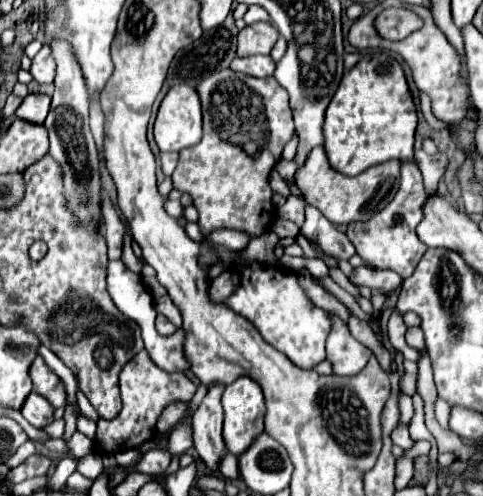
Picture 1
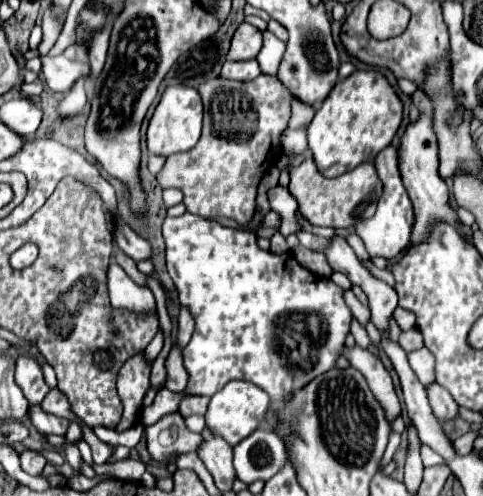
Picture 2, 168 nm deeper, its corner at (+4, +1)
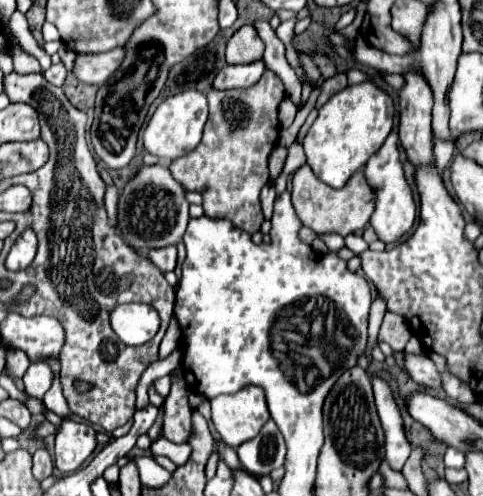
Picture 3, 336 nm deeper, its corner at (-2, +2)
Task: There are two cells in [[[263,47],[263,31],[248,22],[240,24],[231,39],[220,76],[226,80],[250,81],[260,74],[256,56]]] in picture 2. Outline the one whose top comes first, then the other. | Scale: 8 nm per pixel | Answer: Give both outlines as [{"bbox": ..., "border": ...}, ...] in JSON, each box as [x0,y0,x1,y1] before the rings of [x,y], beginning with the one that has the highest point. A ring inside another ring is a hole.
[{"bbox":[227,22,263,61],"border":[[[248,22],[240,24],[231,39],[227,61],[255,59],[263,47],[263,31]]]},{"bbox":[220,59,260,81],"border":[[[255,59],[247,61],[227,61],[224,63],[220,76],[226,80],[250,81],[260,74],[259,63]]]}]

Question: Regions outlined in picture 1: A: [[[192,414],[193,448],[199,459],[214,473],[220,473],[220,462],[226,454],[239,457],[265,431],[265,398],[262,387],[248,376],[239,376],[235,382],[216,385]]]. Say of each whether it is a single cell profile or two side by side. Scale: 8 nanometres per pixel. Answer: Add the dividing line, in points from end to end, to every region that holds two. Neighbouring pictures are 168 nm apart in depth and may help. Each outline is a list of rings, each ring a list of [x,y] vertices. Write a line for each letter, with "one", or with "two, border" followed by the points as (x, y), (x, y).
A: two, border (225, 385), (221, 393), (220, 402), (222, 408), (222, 436), (228, 453)

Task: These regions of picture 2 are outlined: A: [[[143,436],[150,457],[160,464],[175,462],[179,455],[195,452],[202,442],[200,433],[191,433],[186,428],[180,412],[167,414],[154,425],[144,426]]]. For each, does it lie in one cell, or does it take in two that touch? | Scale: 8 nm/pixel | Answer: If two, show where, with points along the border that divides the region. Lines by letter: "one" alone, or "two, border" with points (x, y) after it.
A: one

